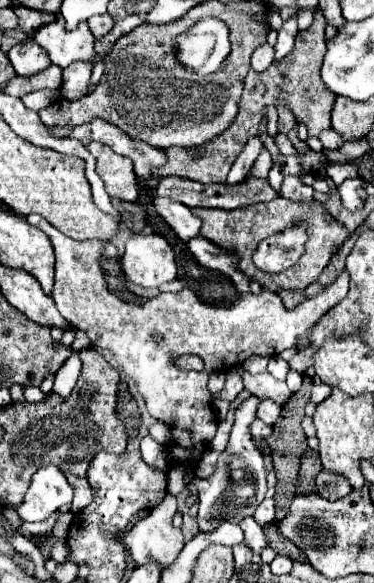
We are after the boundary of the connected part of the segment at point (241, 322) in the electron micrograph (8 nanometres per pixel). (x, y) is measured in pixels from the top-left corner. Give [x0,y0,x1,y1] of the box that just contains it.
[26,213,348,471]

